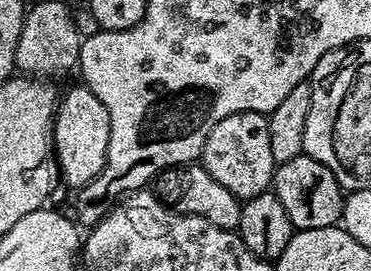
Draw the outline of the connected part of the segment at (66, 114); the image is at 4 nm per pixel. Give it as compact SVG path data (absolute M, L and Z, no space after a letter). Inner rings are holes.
M85 86L70 88L61 93L54 113L54 158L60 180L71 190L83 188L92 182L104 170L104 162L108 154L108 138L110 137L110 115L104 102L92 94Z

